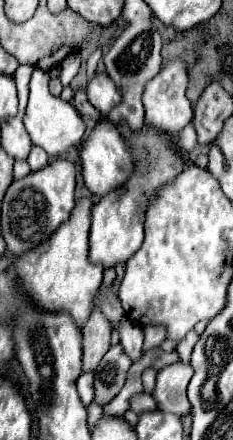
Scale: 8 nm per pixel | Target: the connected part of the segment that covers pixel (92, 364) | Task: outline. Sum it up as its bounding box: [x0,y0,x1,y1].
[83,309,111,371]

